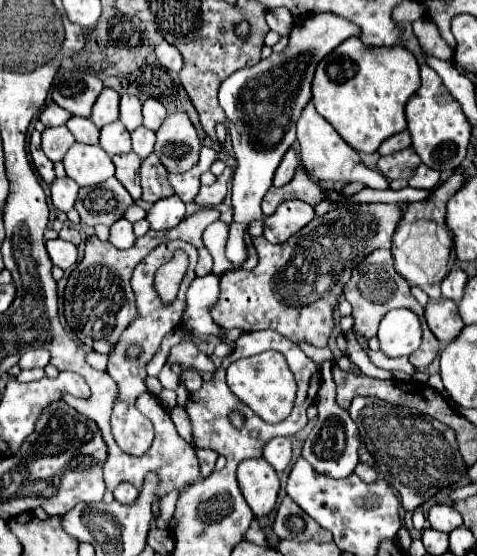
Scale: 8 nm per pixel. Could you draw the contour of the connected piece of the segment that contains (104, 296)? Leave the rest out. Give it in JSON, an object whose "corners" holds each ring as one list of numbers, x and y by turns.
{"corners":[[198,209,194,215,186,217,174,229,168,229,168,231,150,229,146,235,138,237,130,249,116,249,112,243,100,241,96,235,88,237,84,259,80,265,76,265,76,269,68,277,68,285,64,293,64,317,68,325,72,327,72,331,76,333,76,337,98,353,108,355,112,351,114,341,120,337,120,333,128,327,128,323,136,315,134,295,130,291,130,273,154,247,158,247,164,241,184,239,192,243,198,249,199,255,195,268,196,276,203,277,212,273,213,259,202,243,202,231,216,219,218,219,216,209]]}

